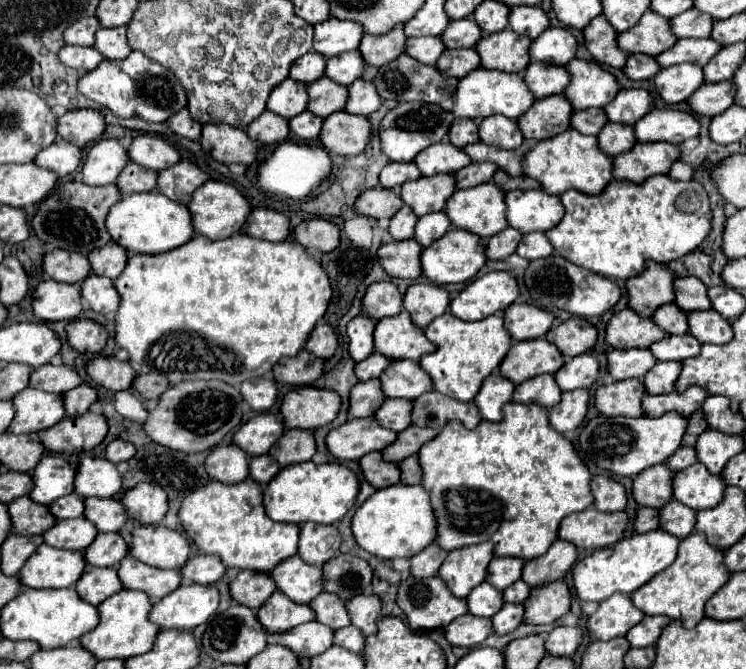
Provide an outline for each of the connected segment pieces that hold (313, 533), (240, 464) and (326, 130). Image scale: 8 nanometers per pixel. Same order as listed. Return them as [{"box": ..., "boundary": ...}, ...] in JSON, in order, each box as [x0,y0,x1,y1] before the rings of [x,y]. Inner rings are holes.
[{"box":[298,522,340,566],"boundary":[[[306,522],[300,528],[300,542],[298,542],[298,556],[312,566],[322,566],[330,558],[336,556],[340,546],[340,534],[336,526],[312,524]]]},{"box":[206,446,248,484],"boundary":[[[216,446],[206,462],[206,472],[212,480],[222,484],[238,484],[248,478],[248,456],[240,452],[236,446]]]},{"box":[318,112,370,156],"boundary":[[[334,112],[324,118],[318,140],[330,154],[356,156],[370,140],[370,122],[366,116]]]}]

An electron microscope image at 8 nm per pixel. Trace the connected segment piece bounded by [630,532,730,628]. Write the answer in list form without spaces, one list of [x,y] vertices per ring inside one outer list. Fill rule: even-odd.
[[[692,532],[680,542],[680,552],[676,564],[668,572],[660,572],[656,580],[650,580],[630,596],[632,604],[648,616],[668,616],[670,620],[680,620],[684,628],[694,628],[704,618],[706,600],[728,580],[728,570],[722,564],[722,550],[712,548],[700,532]]]

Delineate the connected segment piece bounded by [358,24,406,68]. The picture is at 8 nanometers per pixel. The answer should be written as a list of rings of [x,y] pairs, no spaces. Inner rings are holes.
[[[398,24],[384,36],[364,34],[358,50],[360,50],[366,64],[380,68],[404,52],[404,40],[406,40],[406,36],[402,32],[402,26]]]

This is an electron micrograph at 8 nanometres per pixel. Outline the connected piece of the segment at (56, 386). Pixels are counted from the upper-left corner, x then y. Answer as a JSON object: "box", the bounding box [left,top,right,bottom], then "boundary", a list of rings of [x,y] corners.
{"box":[28,366,82,394],"boundary":[[[40,366],[30,374],[30,382],[28,388],[36,388],[36,390],[44,390],[44,392],[52,392],[52,394],[62,394],[66,390],[76,388],[78,384],[82,384],[80,376],[68,368],[68,366]]]}

